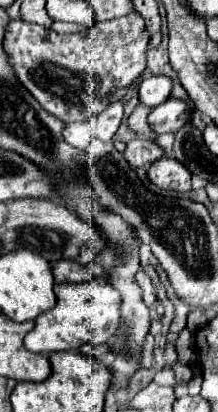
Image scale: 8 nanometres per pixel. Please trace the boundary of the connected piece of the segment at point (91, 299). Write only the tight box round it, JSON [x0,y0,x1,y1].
[25,279,121,355]

